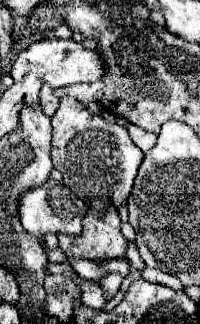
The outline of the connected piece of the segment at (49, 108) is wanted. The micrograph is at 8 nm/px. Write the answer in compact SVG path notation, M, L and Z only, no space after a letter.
M42 85L42 89L40 89L40 107L42 107L42 111L48 117L52 117L54 111L58 109L58 103L60 103L60 99L54 95L54 89L50 85Z

